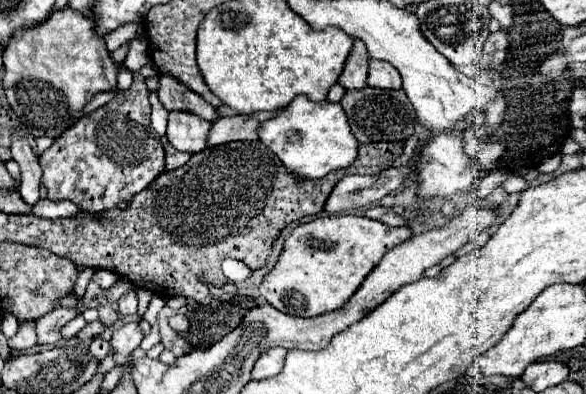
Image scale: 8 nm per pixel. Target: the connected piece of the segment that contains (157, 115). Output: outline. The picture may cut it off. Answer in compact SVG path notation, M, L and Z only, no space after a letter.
M155 91L149 93L149 101L151 101L151 127L157 131L157 135L165 135L169 111L161 105L161 101L157 99Z

